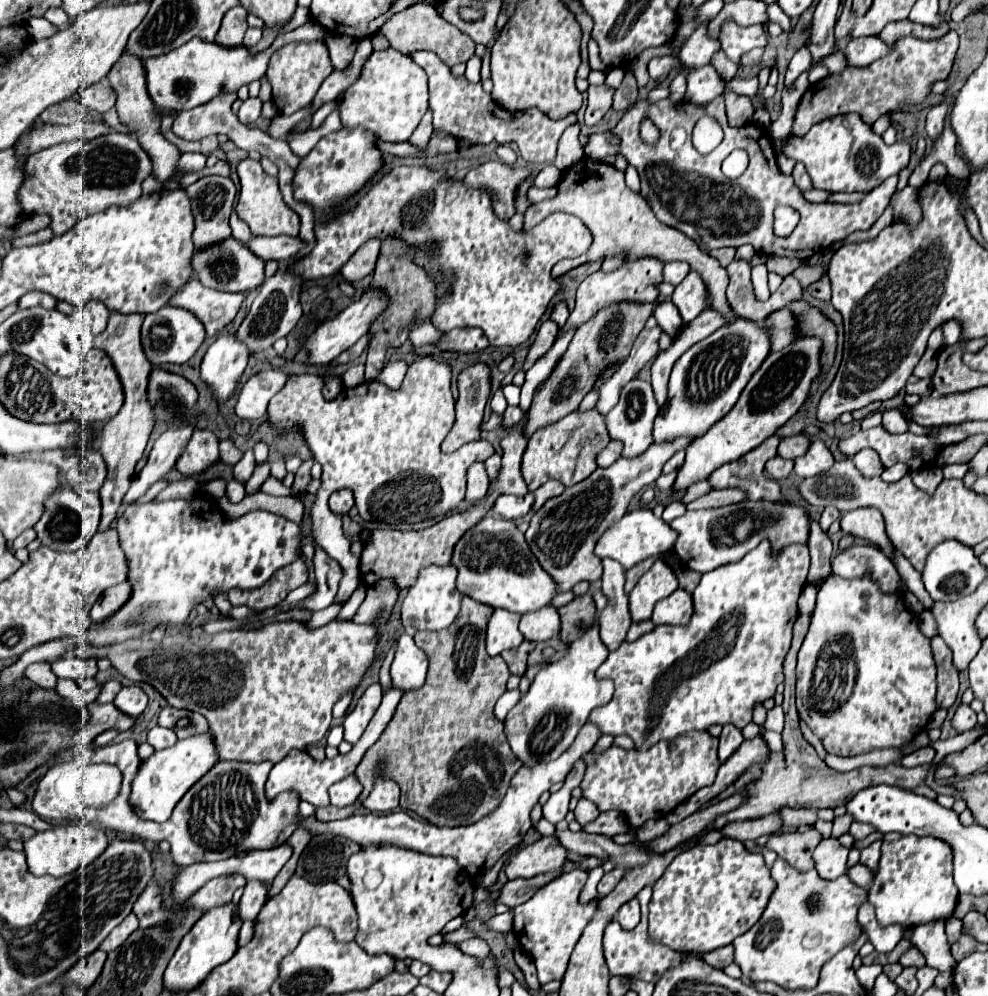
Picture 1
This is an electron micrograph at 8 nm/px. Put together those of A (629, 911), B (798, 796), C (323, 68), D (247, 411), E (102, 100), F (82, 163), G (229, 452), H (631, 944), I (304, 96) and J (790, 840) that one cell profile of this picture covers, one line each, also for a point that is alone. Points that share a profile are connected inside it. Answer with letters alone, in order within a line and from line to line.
A
B
C I
D
E
F
G
H
J

